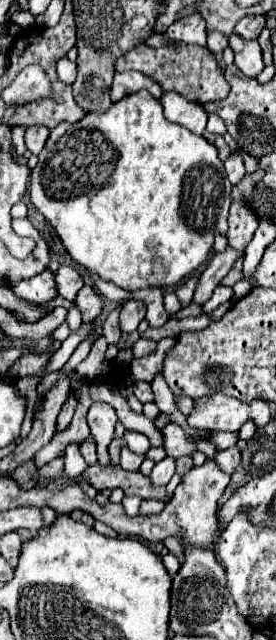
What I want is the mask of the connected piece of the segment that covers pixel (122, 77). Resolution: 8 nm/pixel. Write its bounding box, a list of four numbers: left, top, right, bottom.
[110,71,162,103]

